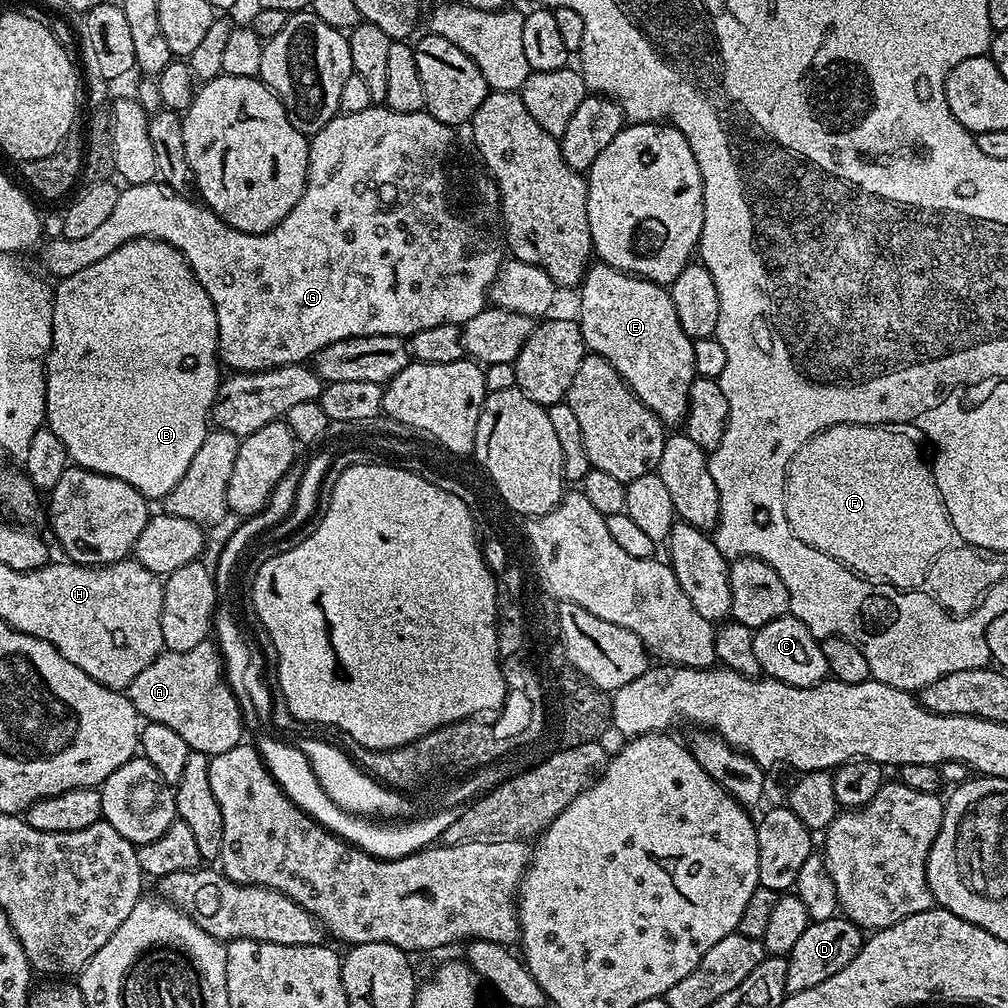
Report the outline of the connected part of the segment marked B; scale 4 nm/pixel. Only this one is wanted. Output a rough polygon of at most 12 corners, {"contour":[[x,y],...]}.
{"contour":[[131,240],[52,297],[46,427],[149,502],[222,383],[214,302]]}

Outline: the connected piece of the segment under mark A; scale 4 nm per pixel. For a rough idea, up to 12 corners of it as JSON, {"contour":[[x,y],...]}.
{"contour":[[211,639],[128,684],[137,716],[210,758],[246,731]]}

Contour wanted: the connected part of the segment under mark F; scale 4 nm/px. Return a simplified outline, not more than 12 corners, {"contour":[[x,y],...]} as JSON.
{"contour":[[835,424],[793,454],[790,530],[916,590],[954,540],[915,445]]}

